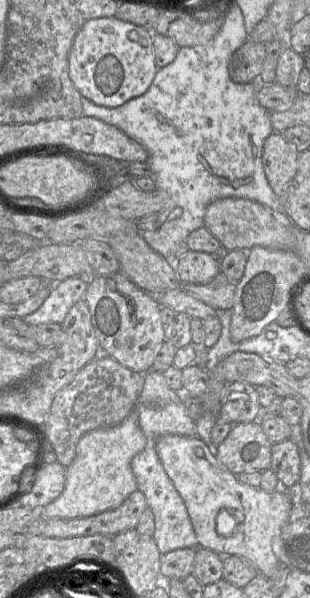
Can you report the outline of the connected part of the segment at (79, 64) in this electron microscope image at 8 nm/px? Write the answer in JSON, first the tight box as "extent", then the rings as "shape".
{"extent":[68,16,156,107],"shape":[[[115,16],[86,20],[73,39],[68,69],[82,96],[100,106],[119,107],[143,95],[156,75],[153,33]]]}

